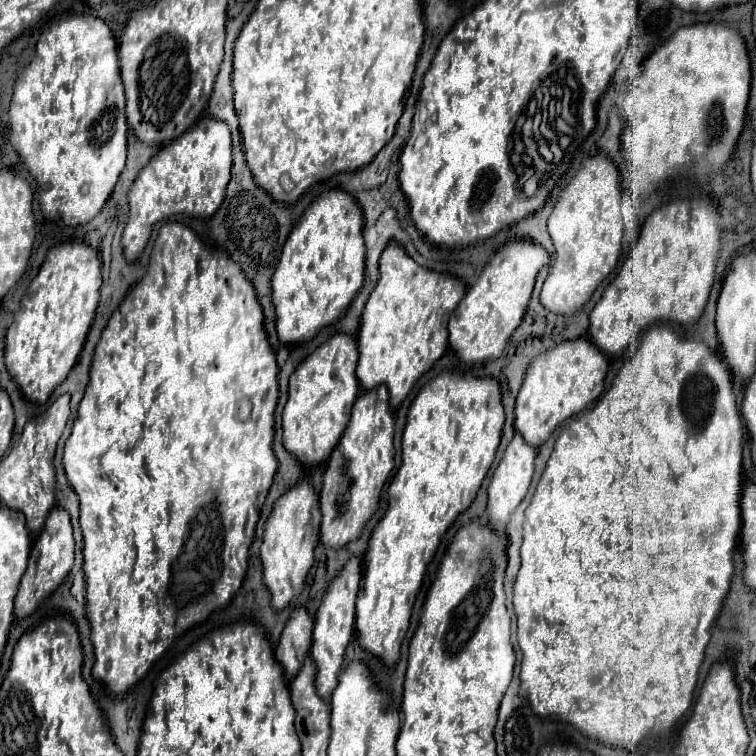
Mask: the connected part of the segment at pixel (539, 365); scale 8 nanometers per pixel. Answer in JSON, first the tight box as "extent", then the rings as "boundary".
{"extent":[516,337,608,447],"boundary":[[[584,337],[564,341],[536,355],[526,369],[516,397],[516,431],[522,433],[526,443],[540,447],[560,423],[584,411],[588,403],[602,393],[606,369],[608,361],[604,353],[600,353],[596,345]]]}

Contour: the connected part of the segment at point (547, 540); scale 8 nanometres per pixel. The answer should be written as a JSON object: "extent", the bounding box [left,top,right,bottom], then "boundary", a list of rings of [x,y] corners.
{"extent":[514,325,744,749],"boundary":[[[660,325],[646,331],[640,347],[622,365],[610,389],[602,393],[594,409],[586,409],[564,427],[524,513],[524,543],[520,547],[522,565],[514,583],[514,613],[518,645],[522,649],[520,685],[522,695],[528,697],[536,715],[568,721],[586,737],[604,745],[636,749],[642,737],[652,731],[660,733],[670,729],[688,711],[704,649],[710,639],[710,625],[722,607],[734,571],[732,549],[740,531],[742,435],[744,431],[728,363],[702,341],[684,339]]]}

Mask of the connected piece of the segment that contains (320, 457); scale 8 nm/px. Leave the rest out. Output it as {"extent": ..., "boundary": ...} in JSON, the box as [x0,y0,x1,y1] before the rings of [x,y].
{"extent":[282,333,360,467],"boundary":[[[336,333],[324,341],[312,355],[308,355],[290,375],[290,393],[282,415],[284,445],[306,467],[326,461],[330,449],[342,437],[342,429],[350,417],[354,397],[360,385],[356,377],[358,343],[348,333]]]}

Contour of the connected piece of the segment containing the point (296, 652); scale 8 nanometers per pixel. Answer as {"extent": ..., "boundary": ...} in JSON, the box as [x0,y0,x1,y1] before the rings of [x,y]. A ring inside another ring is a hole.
{"extent":[276,605,314,679],"boundary":[[[302,605],[292,611],[292,615],[282,631],[280,643],[276,647],[276,659],[286,669],[288,679],[294,677],[294,673],[298,673],[298,665],[302,663],[302,657],[306,657],[310,653],[312,625],[314,625],[314,619]]]}

